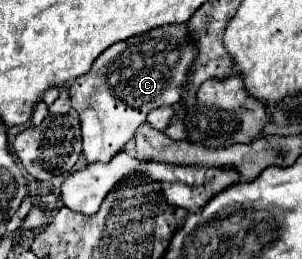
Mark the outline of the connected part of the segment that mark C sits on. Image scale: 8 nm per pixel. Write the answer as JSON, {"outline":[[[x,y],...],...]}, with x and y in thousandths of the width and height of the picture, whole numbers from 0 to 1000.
{"outline":[[[553,93],[480,131],[434,139],[407,162],[361,178],[308,247],[301,278],[262,293],[235,340],[235,409],[262,432],[268,510],[275,510],[275,595],[288,633],[354,625],[368,618],[421,541],[447,517],[447,502],[487,463],[487,440],[533,409],[573,409],[599,394],[606,324],[619,324],[619,278],[632,278],[632,247],[646,239],[646,162],[619,124],[619,93]]]}

